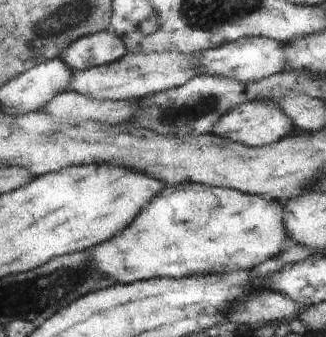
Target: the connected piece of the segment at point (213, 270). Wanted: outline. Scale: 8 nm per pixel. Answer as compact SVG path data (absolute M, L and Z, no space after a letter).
M185 182L165 186L136 221L122 234L91 249L93 269L107 280L132 284L153 278L186 278L192 275L224 274L251 270L267 259L275 257L291 244L284 226L284 206L281 201L257 194Z

